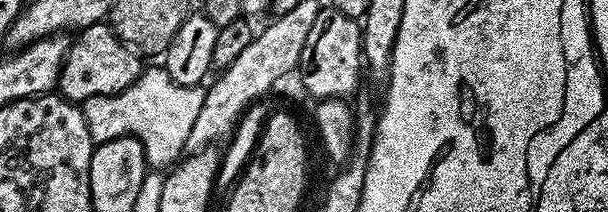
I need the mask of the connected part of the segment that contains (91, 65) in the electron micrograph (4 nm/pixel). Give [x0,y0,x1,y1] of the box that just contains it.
[56,21,143,104]

